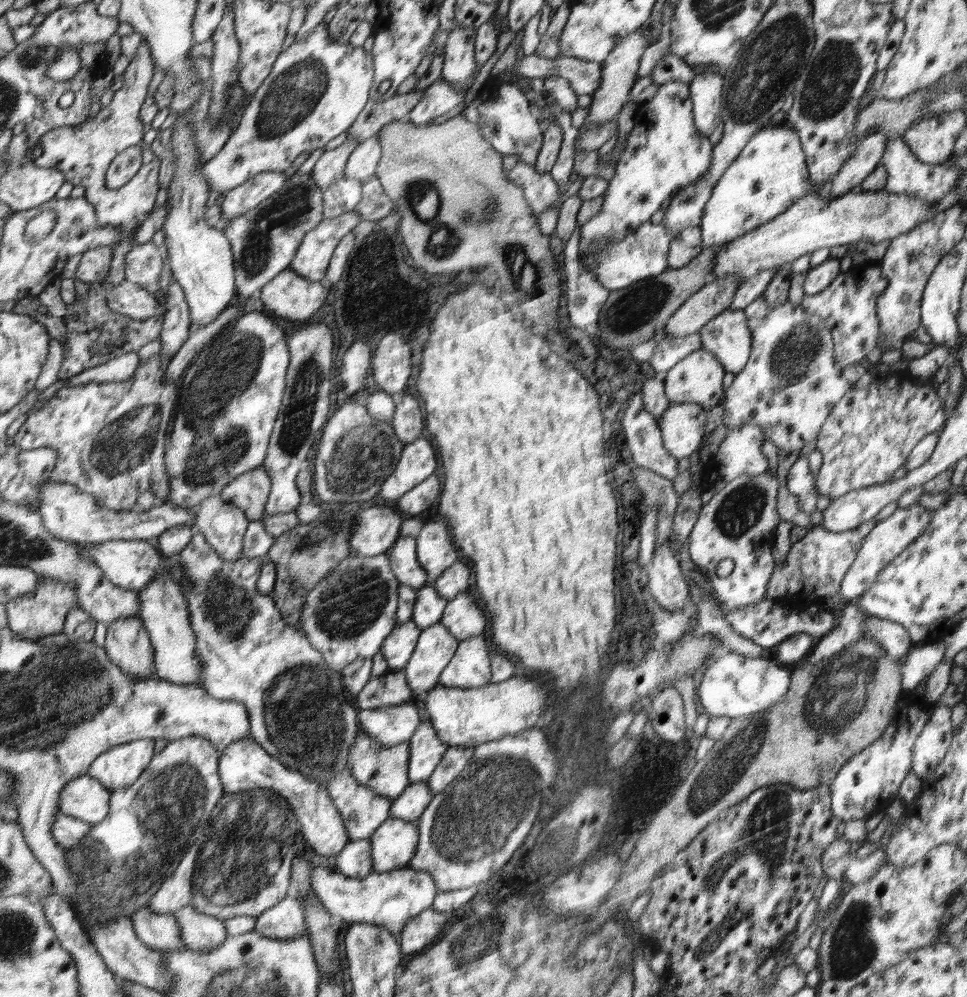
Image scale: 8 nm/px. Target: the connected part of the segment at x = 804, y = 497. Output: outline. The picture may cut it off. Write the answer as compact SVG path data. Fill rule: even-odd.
M800 455L792 464L786 474L786 484L792 494L798 496L798 504L801 511L807 514L814 512L816 498L814 498L814 476L808 468L808 458Z

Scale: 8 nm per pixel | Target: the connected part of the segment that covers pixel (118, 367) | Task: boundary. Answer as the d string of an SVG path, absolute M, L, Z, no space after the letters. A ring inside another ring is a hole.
M139 352L120 355L106 364L85 370L70 379L68 385L84 386L89 382L125 381L131 379L141 363Z

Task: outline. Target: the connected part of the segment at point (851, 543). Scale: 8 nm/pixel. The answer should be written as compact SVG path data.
M872 519L856 529L832 532L824 528L811 528L803 538L791 544L790 551L783 563L778 563L772 574L771 588L767 600L787 604L792 611L804 611L807 607L820 605L824 599L839 596L843 578L855 562L863 538L876 526Z

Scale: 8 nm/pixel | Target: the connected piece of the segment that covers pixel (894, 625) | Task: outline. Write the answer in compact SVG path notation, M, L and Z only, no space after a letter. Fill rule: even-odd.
M879 617L868 618L864 625L864 638L880 642L890 659L900 659L900 663L906 663L912 642L910 632L900 623Z

